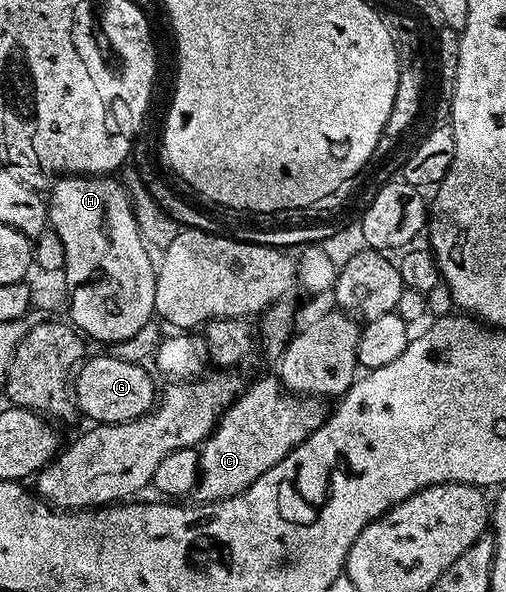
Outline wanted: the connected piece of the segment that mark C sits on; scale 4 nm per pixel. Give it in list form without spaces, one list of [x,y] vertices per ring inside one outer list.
[[[259,377],[244,393],[242,390],[203,442],[199,449],[199,483],[193,490],[196,502],[229,499],[245,491],[327,420],[329,409],[320,398],[284,395],[280,382],[271,377]]]

